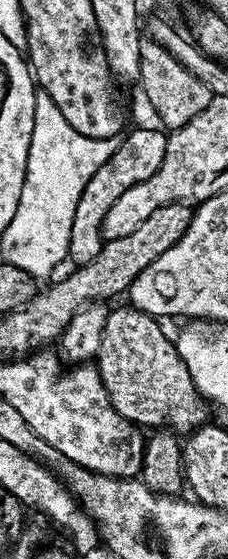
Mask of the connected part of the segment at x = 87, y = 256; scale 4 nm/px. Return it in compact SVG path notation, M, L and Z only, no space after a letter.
M164 129L133 130L118 141L115 152L111 152L111 160L87 180L87 188L83 188L83 196L75 204L75 220L71 220L71 240L69 241L68 261L74 267L91 264L91 260L100 252L103 245L101 225L103 216L111 209L111 204L127 192L127 188L135 188L135 184L143 184L143 180L151 180L155 172L159 172L159 164L163 164L163 156L167 153L169 134Z

